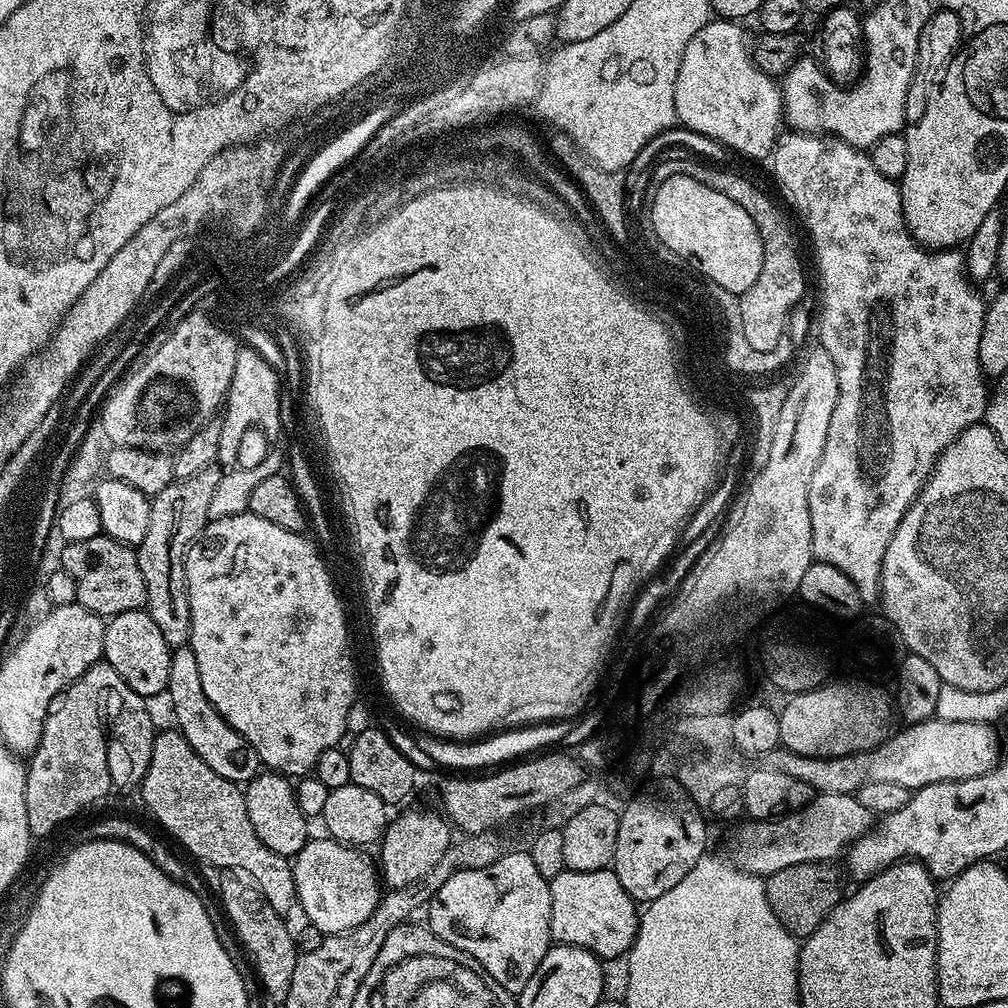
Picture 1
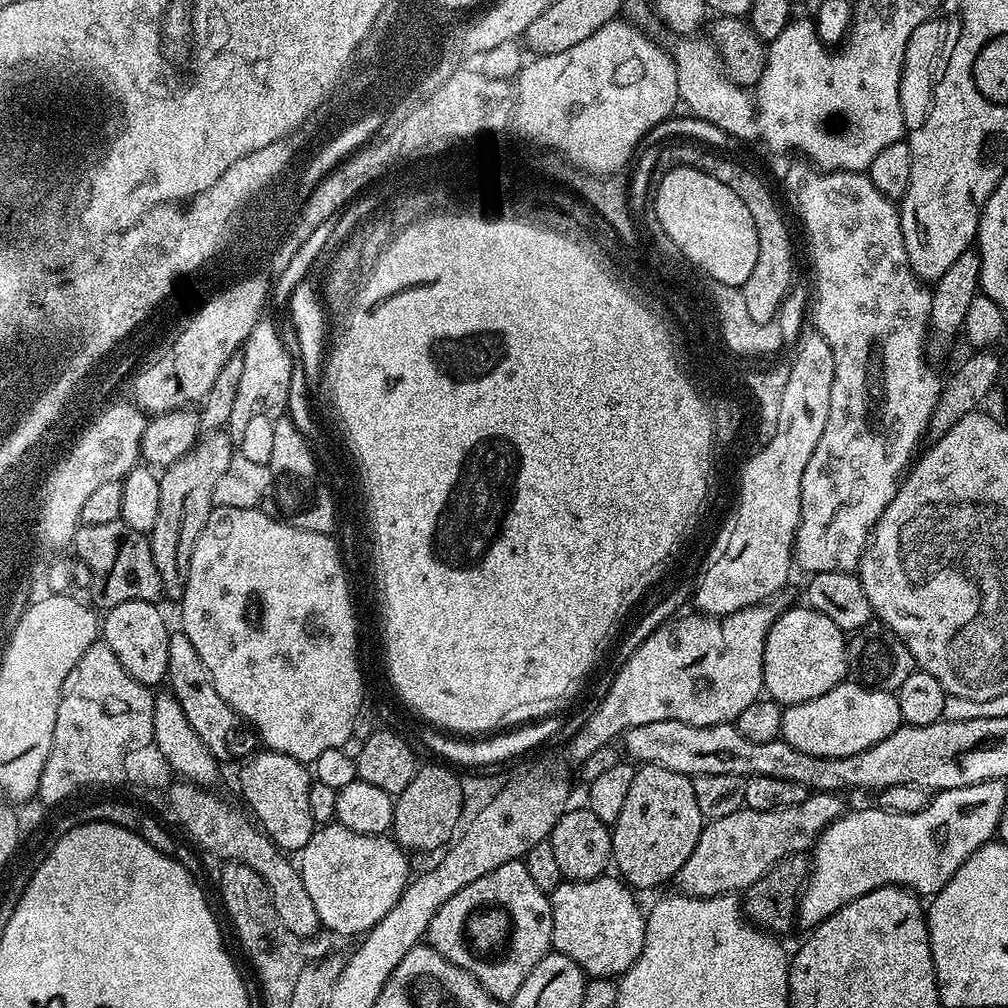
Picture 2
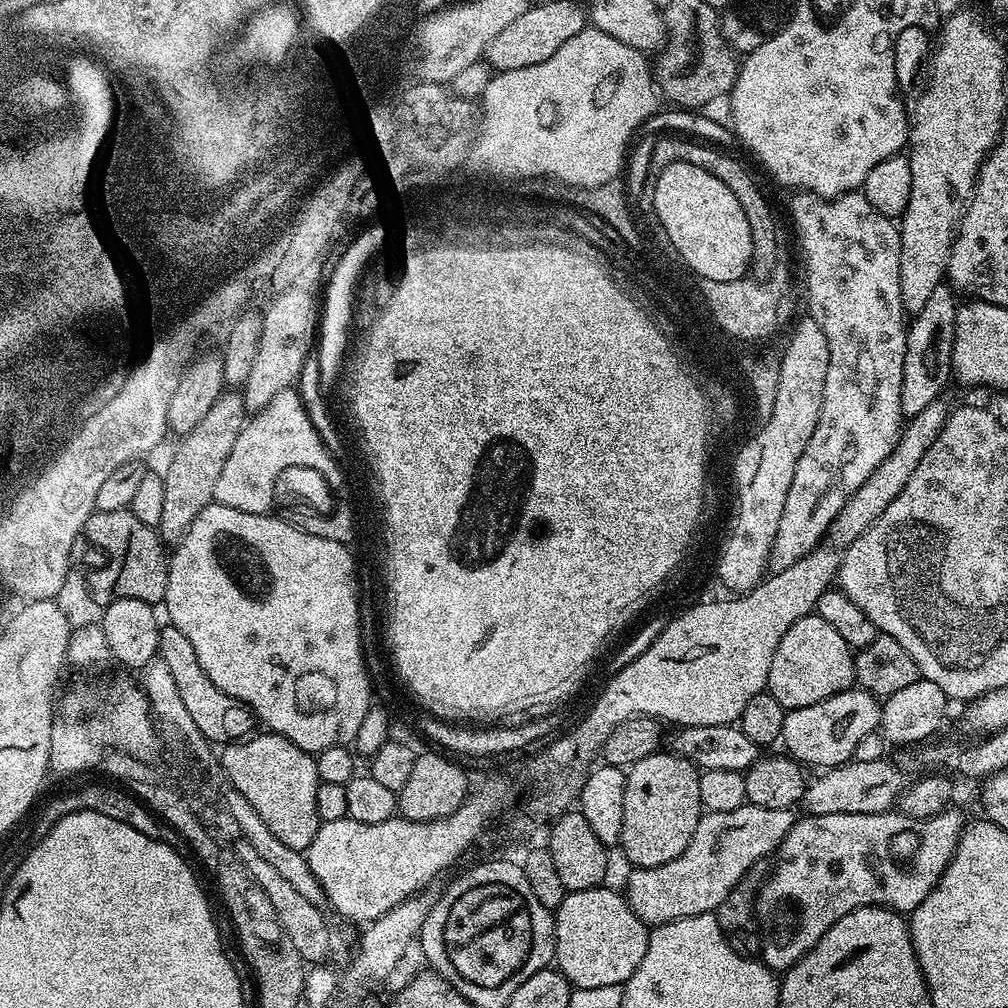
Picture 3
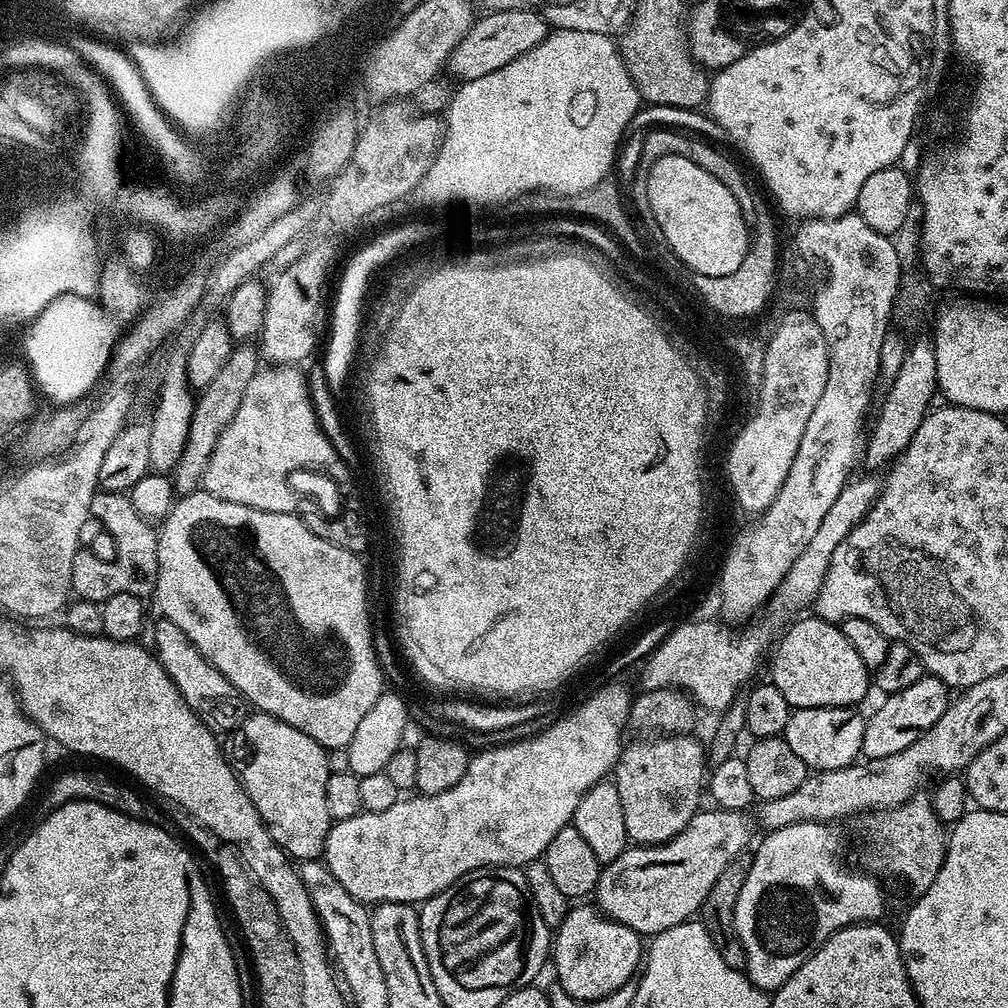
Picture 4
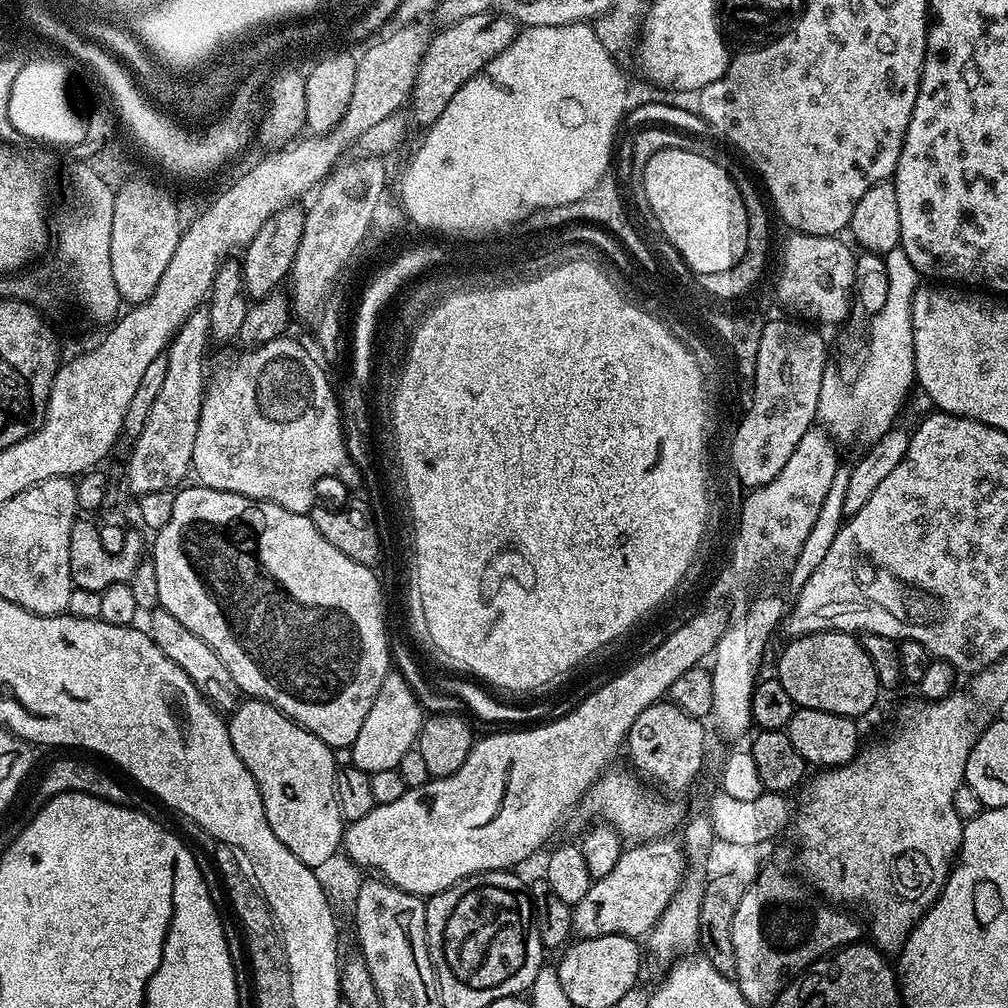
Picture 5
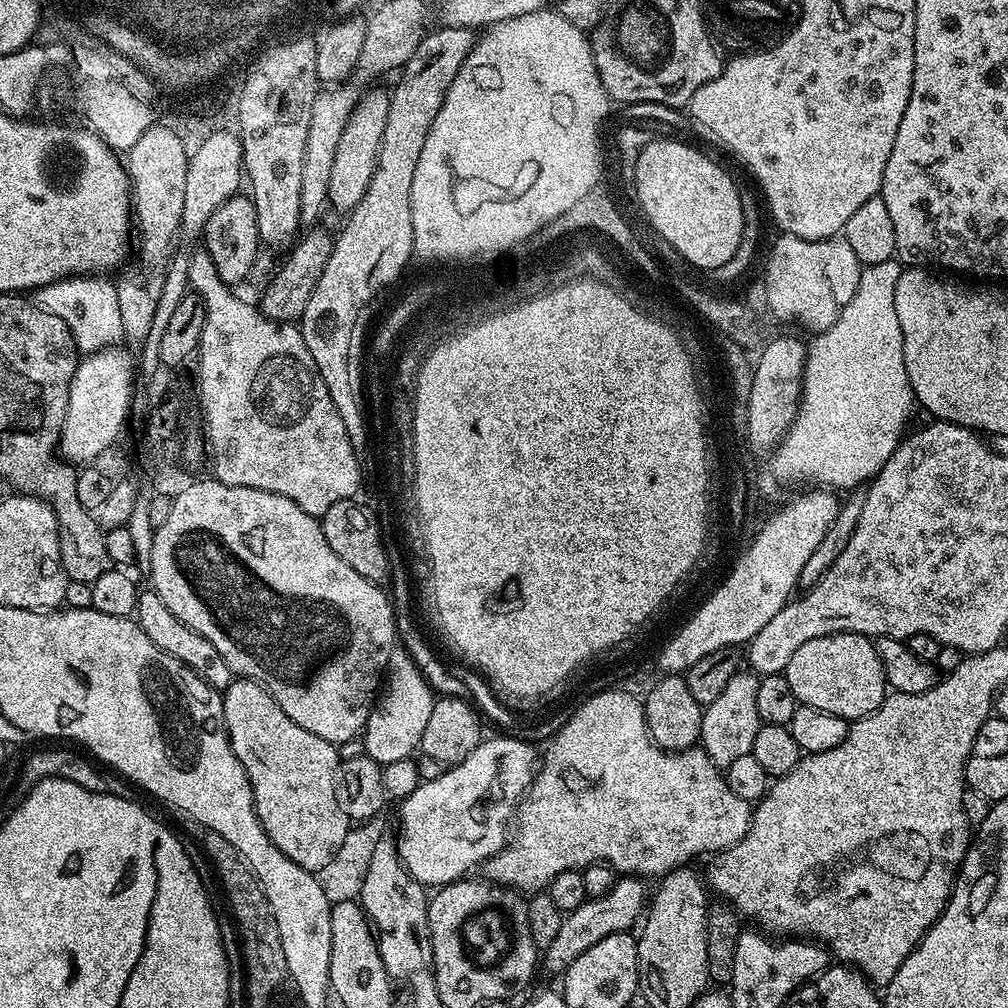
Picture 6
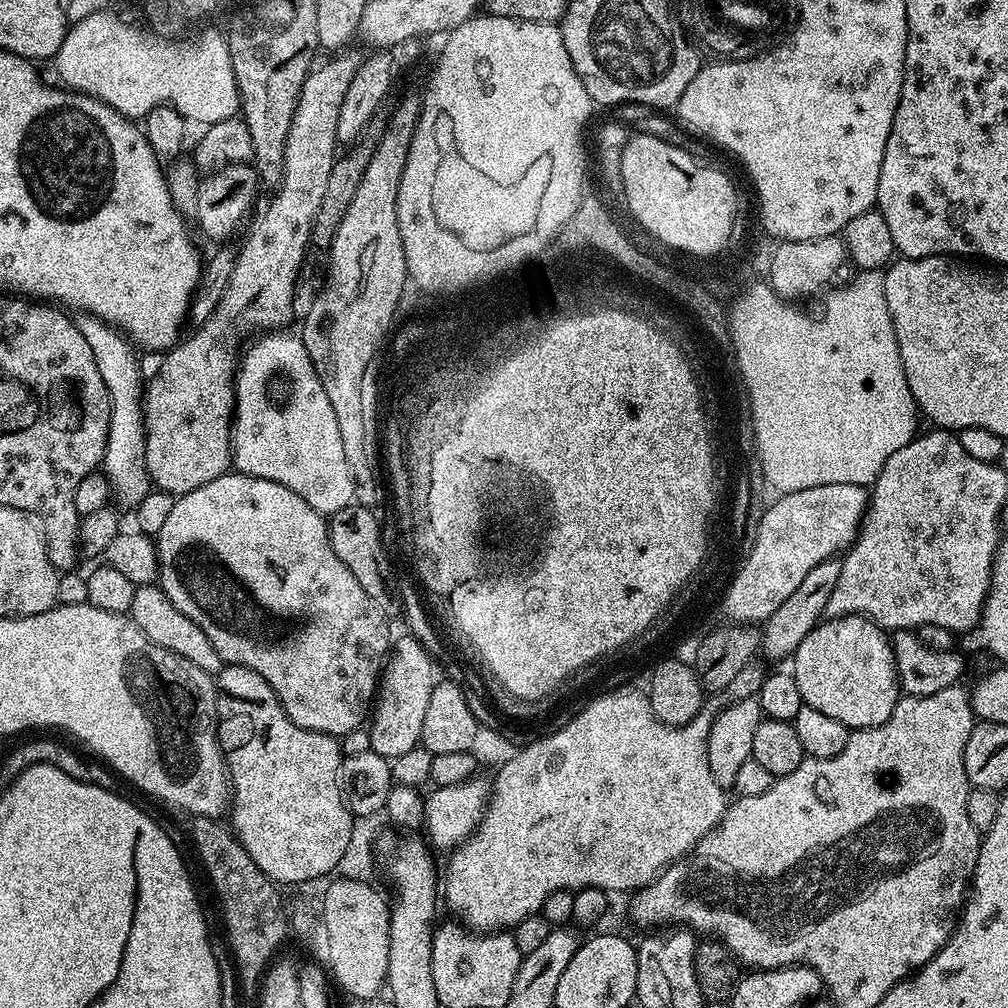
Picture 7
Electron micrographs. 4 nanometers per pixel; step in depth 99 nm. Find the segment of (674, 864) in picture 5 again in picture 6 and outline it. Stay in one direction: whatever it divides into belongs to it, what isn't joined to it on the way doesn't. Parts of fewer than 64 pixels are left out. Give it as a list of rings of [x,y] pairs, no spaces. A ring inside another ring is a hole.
[[[624,876],[617,879],[610,894],[602,894],[602,898],[589,898],[582,906],[578,906],[578,910],[567,913],[554,942],[550,942],[550,946],[543,953],[543,967],[545,964],[550,971],[556,972],[556,974],[563,973],[568,964],[574,962],[574,958],[578,958],[578,954],[586,954],[586,950],[590,950],[590,946],[594,946],[594,942],[602,942],[602,938],[606,938],[610,934],[629,931],[633,927],[631,924],[636,919],[638,919],[637,921],[641,919],[646,908],[644,884],[643,879]]]

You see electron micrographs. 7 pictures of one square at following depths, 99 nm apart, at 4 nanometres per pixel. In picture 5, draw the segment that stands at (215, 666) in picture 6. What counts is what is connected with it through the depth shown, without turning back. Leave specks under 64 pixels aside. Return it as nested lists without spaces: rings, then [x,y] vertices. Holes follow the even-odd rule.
[[[157,607],[147,613],[146,620],[146,631],[154,646],[158,646],[158,650],[162,650],[162,654],[166,654],[170,662],[182,666],[186,678],[194,682],[194,686],[208,699],[213,708],[221,713],[231,714],[239,706],[242,693],[230,670],[226,670],[225,664],[222,663],[222,658],[218,658],[218,654],[214,654],[214,650],[210,650],[210,646],[206,646],[206,642],[202,642],[198,634],[193,634],[187,626],[182,626],[182,622],[178,622],[178,618],[170,614],[170,610]]]

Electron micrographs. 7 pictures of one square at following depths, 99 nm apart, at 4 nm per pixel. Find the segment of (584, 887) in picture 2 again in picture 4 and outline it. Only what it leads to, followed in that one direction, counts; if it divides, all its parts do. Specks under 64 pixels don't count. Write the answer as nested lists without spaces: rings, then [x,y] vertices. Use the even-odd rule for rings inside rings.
[[[591,903],[577,904],[580,904],[577,908],[576,905],[569,907],[566,918],[554,932],[550,949],[550,964],[556,967],[554,980],[576,1001],[606,998],[637,975],[646,944],[630,926],[614,922]]]

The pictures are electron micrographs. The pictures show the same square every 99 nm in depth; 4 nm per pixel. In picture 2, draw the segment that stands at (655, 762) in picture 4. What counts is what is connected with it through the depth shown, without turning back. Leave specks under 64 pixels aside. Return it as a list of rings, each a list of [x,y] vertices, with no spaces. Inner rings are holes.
[[[640,764],[633,774],[633,782],[626,793],[626,800],[612,829],[612,864],[624,882],[636,890],[654,888],[666,881],[669,882],[686,866],[686,858],[694,854],[694,846],[698,846],[700,832],[706,821],[702,810],[698,810],[698,798],[694,798],[694,786],[689,777],[678,774],[674,770],[666,770],[666,766],[657,764]]]

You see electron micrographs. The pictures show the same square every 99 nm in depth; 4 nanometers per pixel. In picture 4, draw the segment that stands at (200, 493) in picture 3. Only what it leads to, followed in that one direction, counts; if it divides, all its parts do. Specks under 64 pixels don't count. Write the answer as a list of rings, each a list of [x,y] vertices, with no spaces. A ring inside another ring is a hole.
[[[252,342],[237,343],[235,347],[233,347],[230,358],[221,373],[214,378],[214,382],[210,382],[210,386],[206,386],[199,395],[196,396],[194,414],[190,418],[190,434],[186,438],[186,446],[182,450],[182,458],[178,458],[176,467],[173,468],[170,473],[172,485],[176,487],[177,493],[187,494],[194,492],[203,485],[206,466],[210,462],[210,454],[214,454],[214,446],[218,442],[222,430],[226,430],[226,426],[230,426],[234,414],[238,414],[238,408],[242,406],[242,396],[246,394],[246,386],[250,386],[250,378],[254,378],[254,374],[260,371],[261,367],[262,357],[259,347]]]

